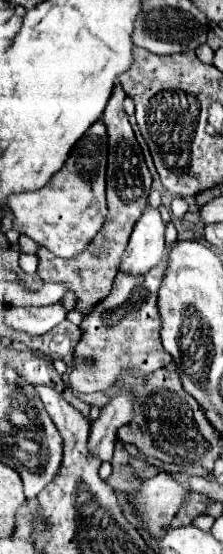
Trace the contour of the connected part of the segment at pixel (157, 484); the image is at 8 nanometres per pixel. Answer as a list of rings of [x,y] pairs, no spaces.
[[[161,472],[149,478],[145,486],[141,486],[137,496],[127,498],[137,506],[137,510],[141,510],[145,526],[149,526],[153,534],[163,536],[189,494],[191,490],[181,484],[173,474]]]

